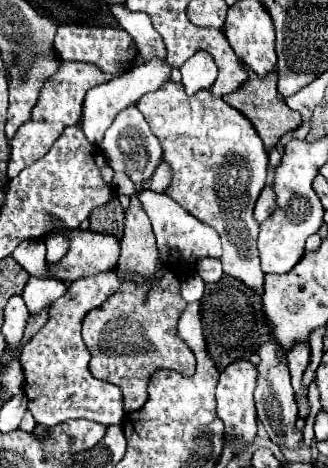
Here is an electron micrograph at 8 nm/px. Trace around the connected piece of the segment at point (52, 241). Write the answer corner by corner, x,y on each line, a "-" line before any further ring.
52,233
44,239
44,243
46,243
46,249
48,249
46,263
58,263
68,253
68,239
64,235

